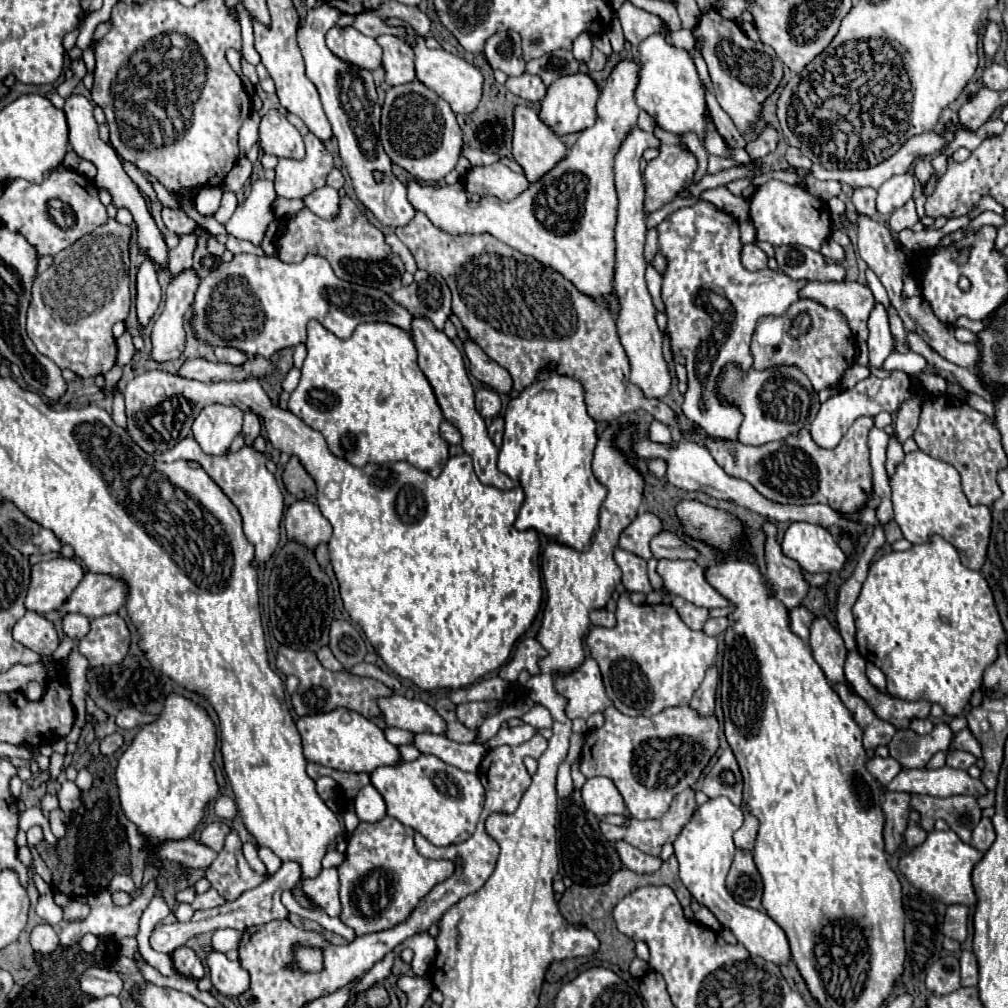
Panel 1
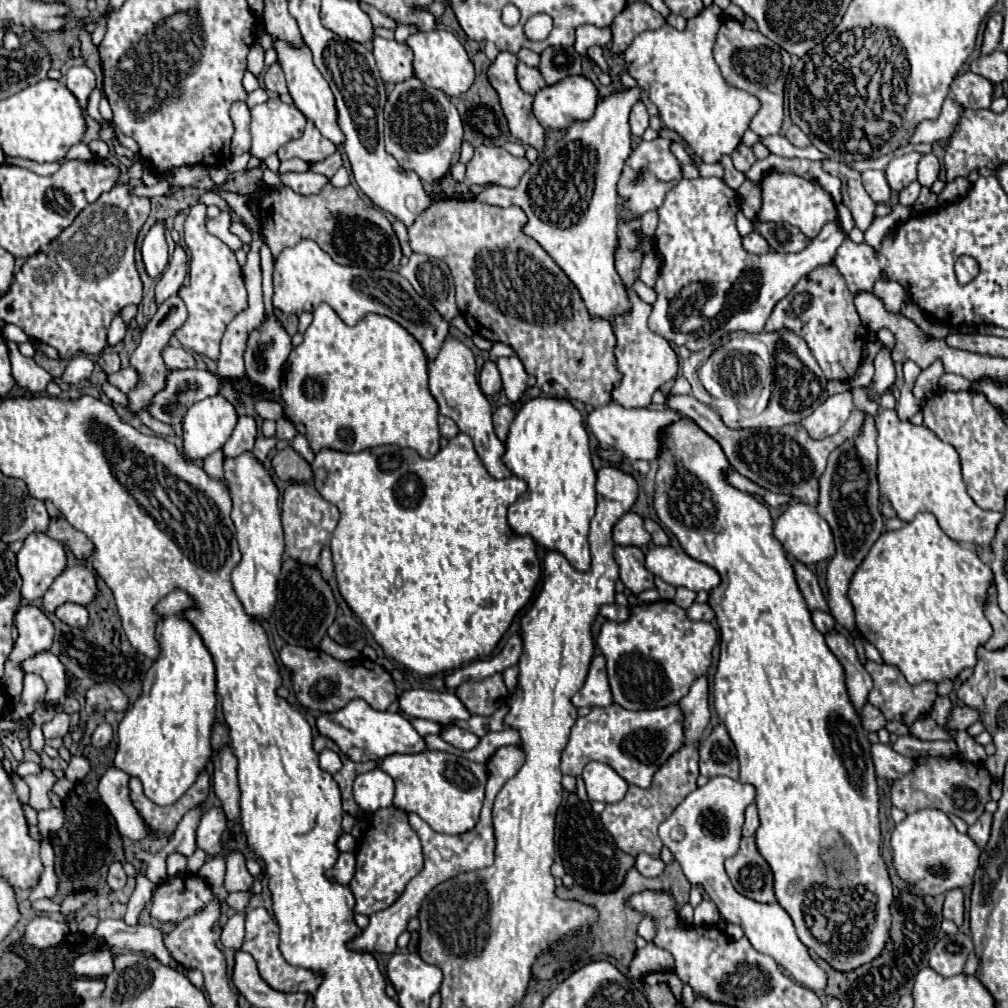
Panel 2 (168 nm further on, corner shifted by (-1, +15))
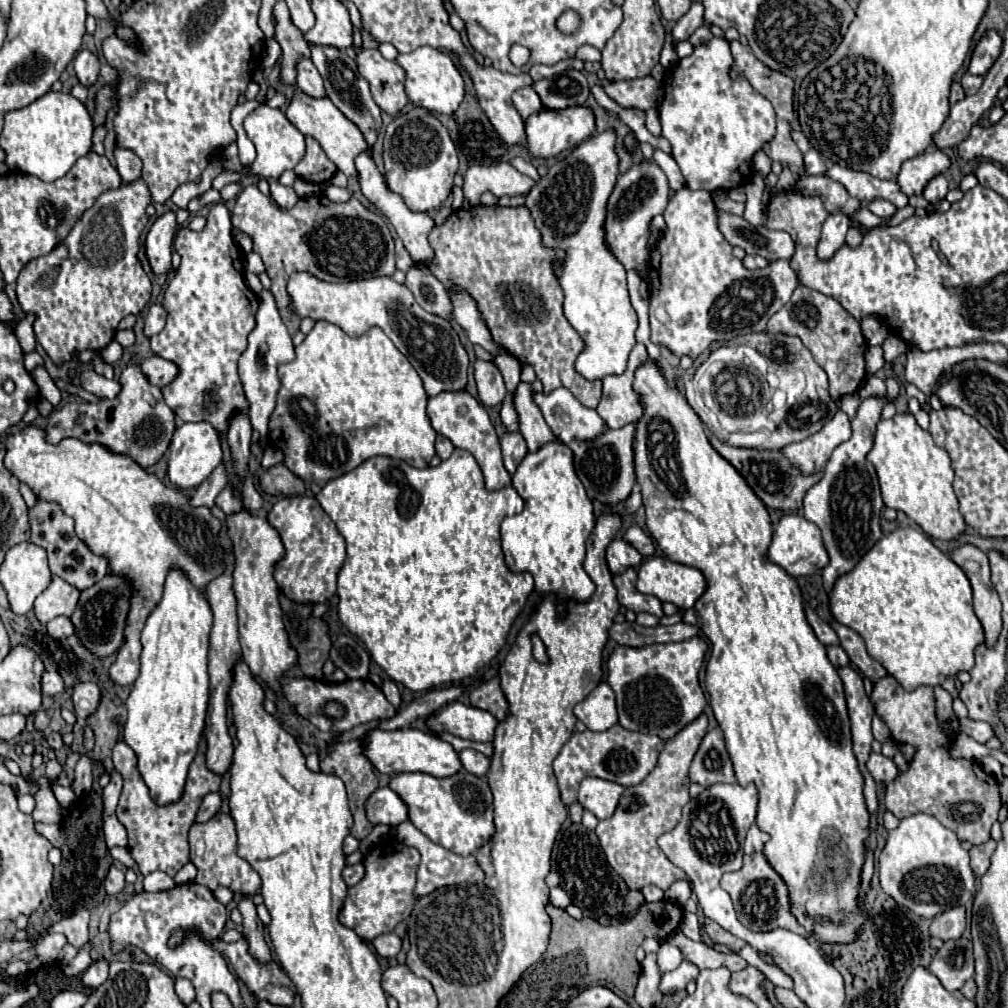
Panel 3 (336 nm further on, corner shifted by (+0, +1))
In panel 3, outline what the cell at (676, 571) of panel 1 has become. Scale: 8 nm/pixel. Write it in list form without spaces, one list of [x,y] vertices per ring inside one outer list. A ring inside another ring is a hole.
[[[663,556],[643,560],[639,568],[637,590],[657,596],[661,602],[673,602],[679,610],[689,610],[705,592],[707,584],[697,568],[671,562]]]

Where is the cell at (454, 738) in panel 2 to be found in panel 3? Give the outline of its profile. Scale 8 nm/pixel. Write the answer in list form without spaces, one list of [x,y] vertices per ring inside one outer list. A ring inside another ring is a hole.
[[[463,750],[463,752],[459,752],[459,758],[461,758],[465,770],[471,772],[471,774],[477,774],[477,776],[483,778],[489,772],[491,760],[477,750]]]

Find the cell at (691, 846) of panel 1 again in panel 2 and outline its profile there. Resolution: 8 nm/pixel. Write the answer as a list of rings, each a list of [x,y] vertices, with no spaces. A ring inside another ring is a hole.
[[[726,776],[710,778],[706,786],[696,788],[692,794],[684,798],[684,802],[674,810],[674,814],[660,824],[658,832],[664,846],[680,862],[684,876],[690,880],[690,884],[704,888],[710,900],[718,906],[722,918],[726,922],[738,924],[744,930],[744,936],[758,952],[772,956],[778,962],[778,966],[790,972],[794,980],[816,992],[826,986],[826,974],[822,968],[816,966],[816,962],[808,954],[808,948],[796,936],[794,924],[786,910],[776,902],[758,904],[756,900],[742,896],[734,890],[724,870],[724,860],[728,856],[734,856],[738,850],[742,838],[740,828],[744,822],[744,808],[754,802],[754,796],[756,792],[750,784],[742,784]]]

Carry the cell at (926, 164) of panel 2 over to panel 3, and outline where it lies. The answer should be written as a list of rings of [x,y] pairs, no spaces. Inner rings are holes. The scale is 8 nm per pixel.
[[[935,176],[935,178],[927,184],[923,196],[925,196],[927,202],[935,204],[935,202],[939,202],[939,200],[945,200],[947,190],[949,190],[949,188],[947,188],[947,178],[945,178],[945,176]]]

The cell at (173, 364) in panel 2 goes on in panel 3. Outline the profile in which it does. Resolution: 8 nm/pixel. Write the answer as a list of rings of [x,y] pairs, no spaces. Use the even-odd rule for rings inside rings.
[[[151,356],[151,358],[143,360],[139,364],[139,368],[147,376],[147,380],[159,388],[167,386],[177,376],[177,366],[165,358],[159,358],[159,356]]]

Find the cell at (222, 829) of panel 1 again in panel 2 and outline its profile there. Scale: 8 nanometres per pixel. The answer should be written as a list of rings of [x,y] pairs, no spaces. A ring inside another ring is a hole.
[[[212,806],[200,820],[196,828],[196,844],[208,854],[222,850],[222,834],[226,830],[226,814],[220,806]]]

